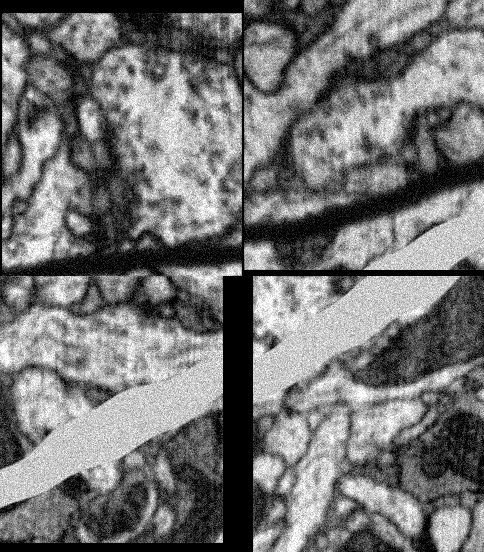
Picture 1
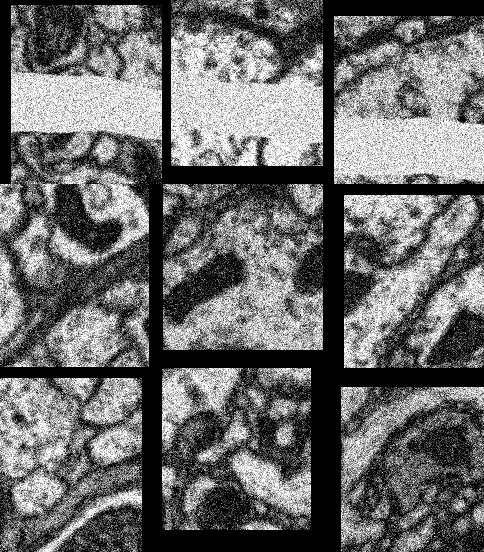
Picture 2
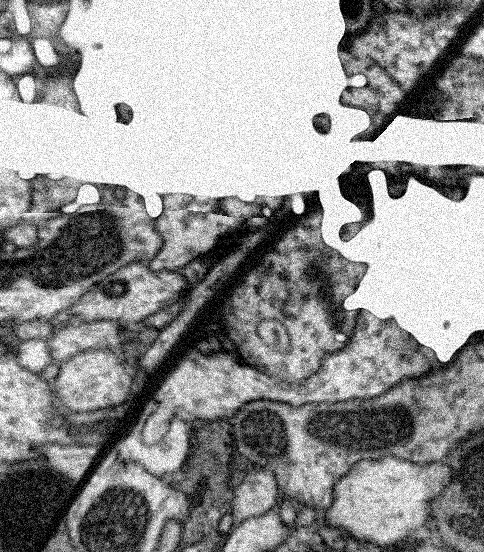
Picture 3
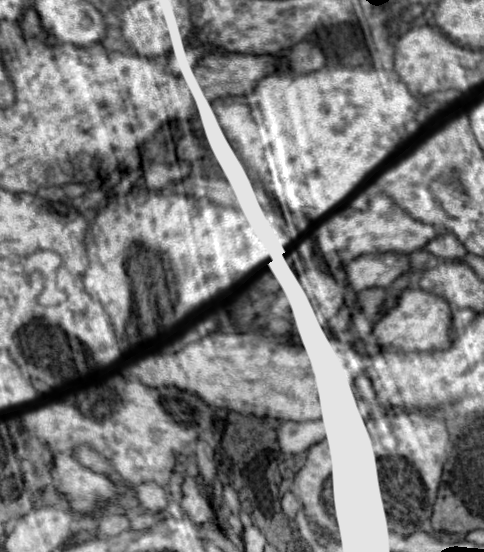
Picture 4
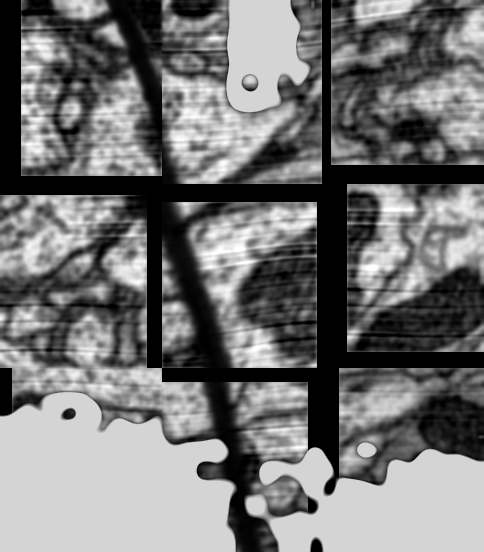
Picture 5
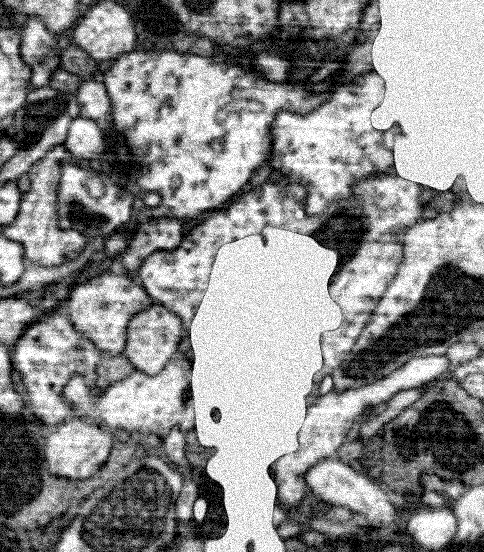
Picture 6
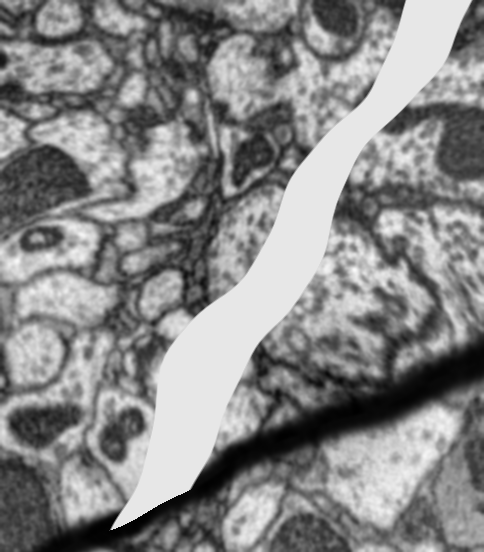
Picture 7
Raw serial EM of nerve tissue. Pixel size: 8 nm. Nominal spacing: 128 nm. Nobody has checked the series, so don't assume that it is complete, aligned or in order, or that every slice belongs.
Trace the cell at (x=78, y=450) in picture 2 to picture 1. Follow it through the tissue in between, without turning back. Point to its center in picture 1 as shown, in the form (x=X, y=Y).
(x=94, y=300)

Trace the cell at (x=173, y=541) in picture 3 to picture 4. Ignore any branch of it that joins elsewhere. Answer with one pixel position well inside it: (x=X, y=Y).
(x=289, y=505)

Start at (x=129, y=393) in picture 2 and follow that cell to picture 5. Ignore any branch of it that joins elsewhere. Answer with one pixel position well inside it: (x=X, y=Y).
(x=172, y=327)

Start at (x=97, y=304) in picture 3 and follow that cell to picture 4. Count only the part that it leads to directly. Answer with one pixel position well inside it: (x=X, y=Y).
(x=345, y=236)

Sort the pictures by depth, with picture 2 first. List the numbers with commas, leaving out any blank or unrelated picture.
2, 6, 1, 5, 4, 3, 7

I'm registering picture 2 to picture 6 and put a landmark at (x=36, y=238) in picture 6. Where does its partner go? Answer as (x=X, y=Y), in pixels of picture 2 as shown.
(x=26, y=253)

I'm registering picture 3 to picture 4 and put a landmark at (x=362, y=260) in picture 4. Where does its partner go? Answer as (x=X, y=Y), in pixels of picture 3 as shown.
(x=161, y=315)

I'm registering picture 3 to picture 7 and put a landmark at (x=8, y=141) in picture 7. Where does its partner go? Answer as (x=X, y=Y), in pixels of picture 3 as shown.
(x=22, y=191)

